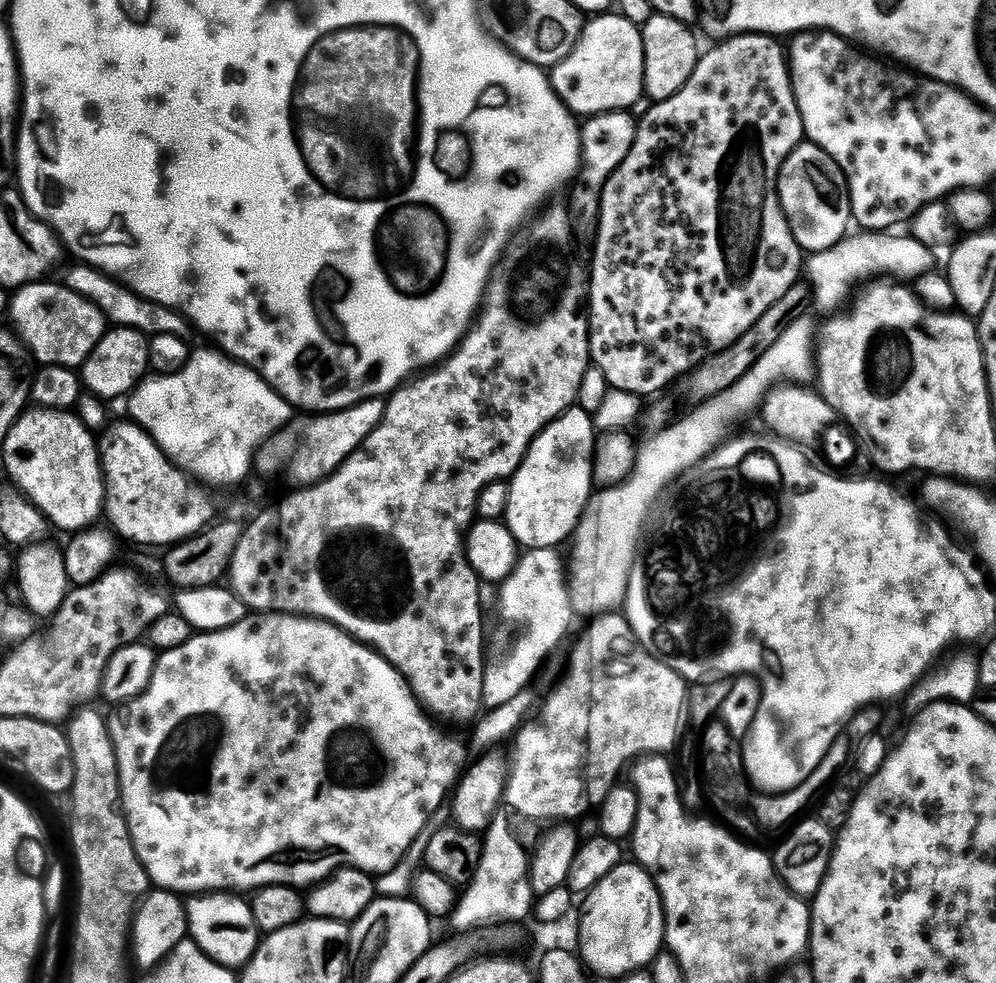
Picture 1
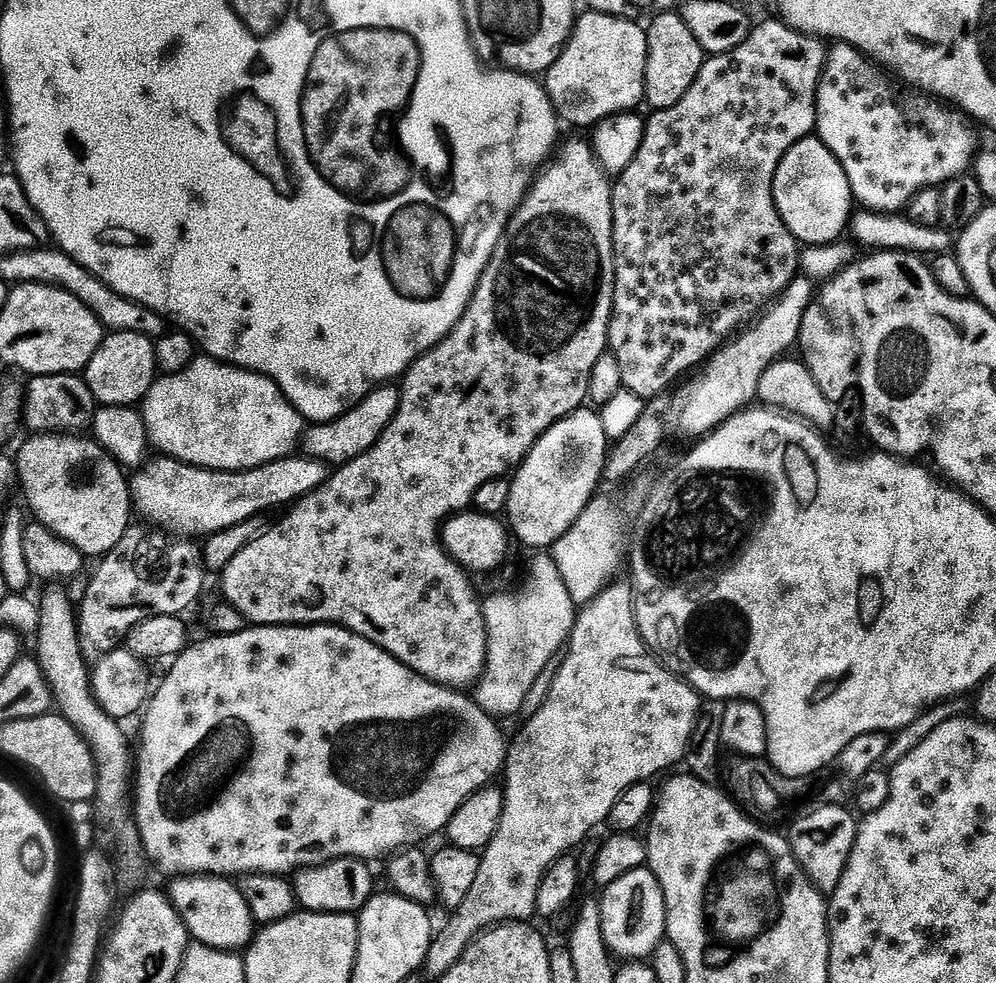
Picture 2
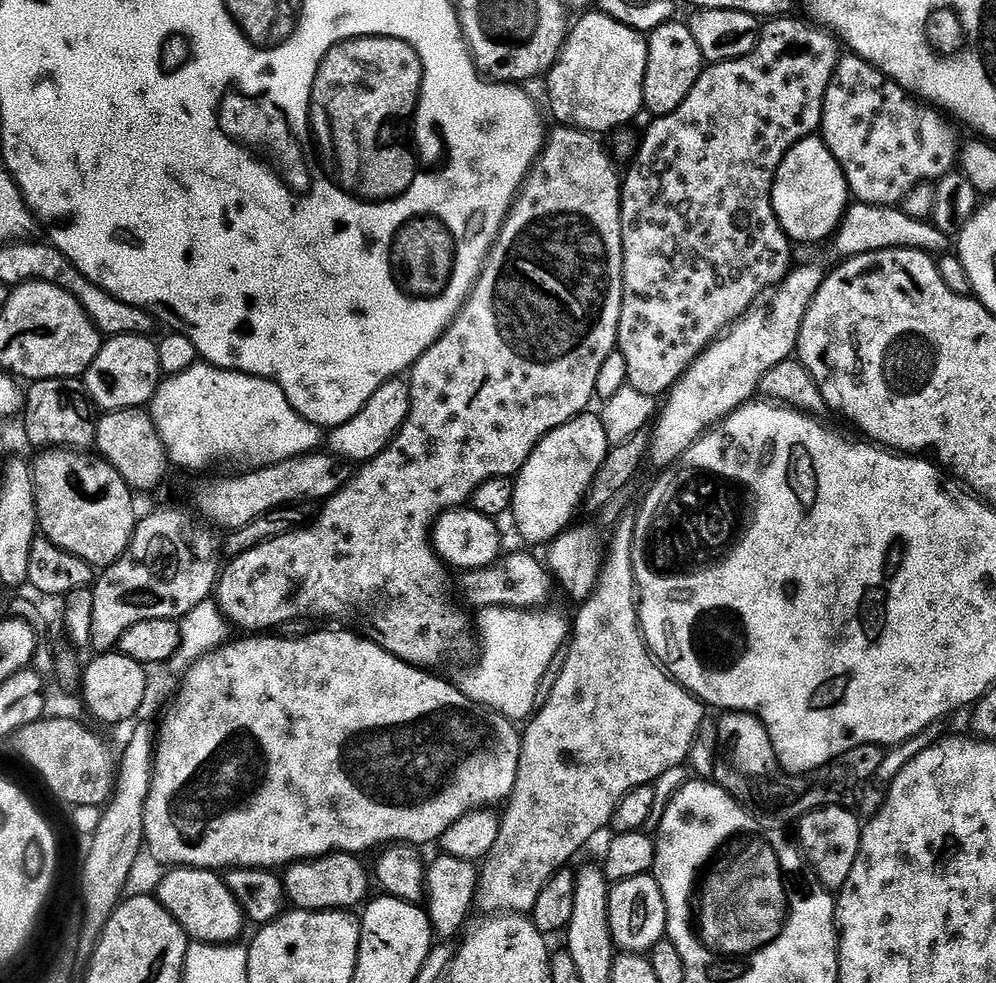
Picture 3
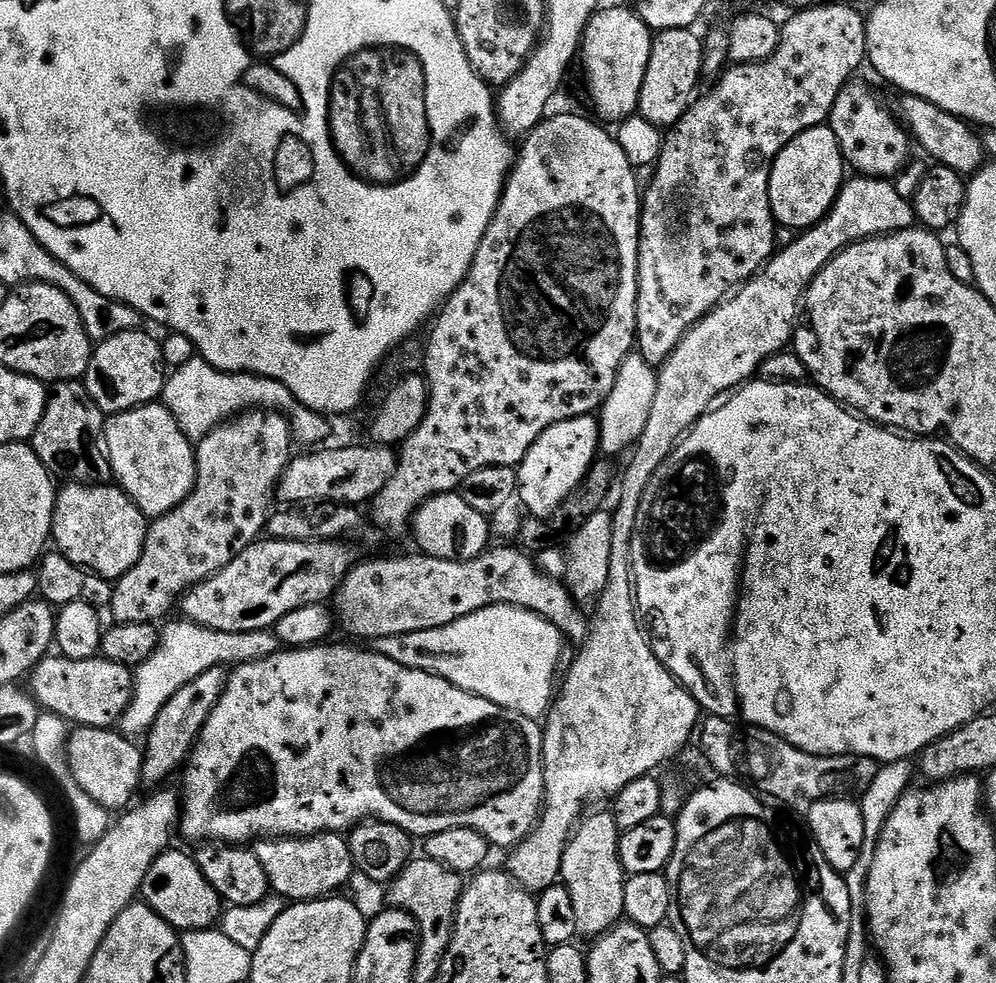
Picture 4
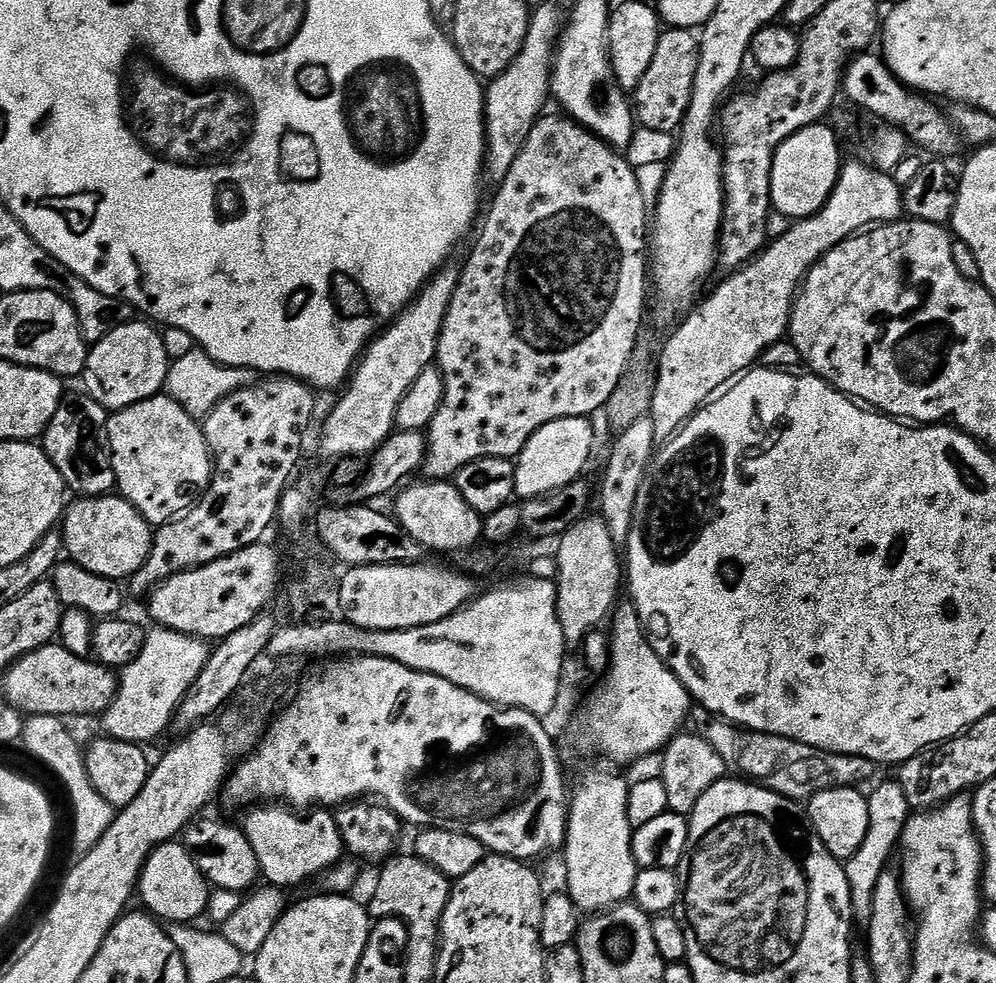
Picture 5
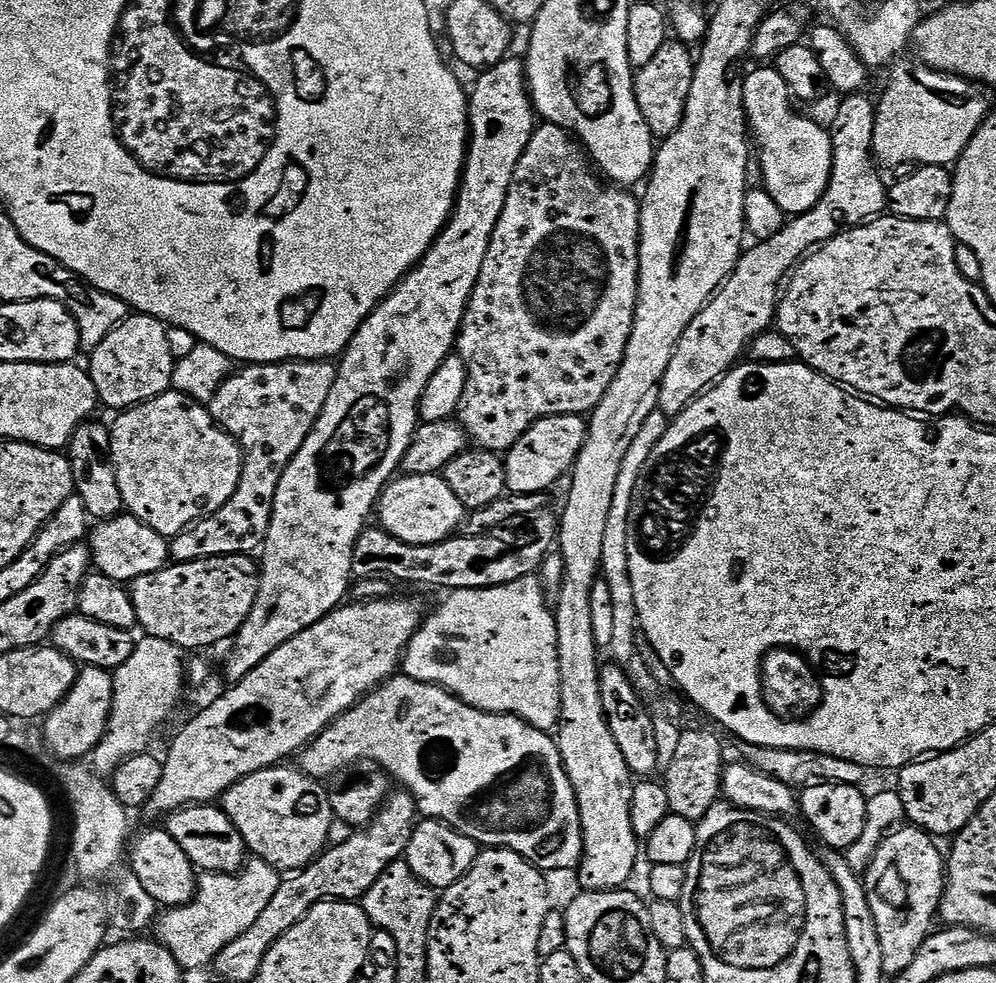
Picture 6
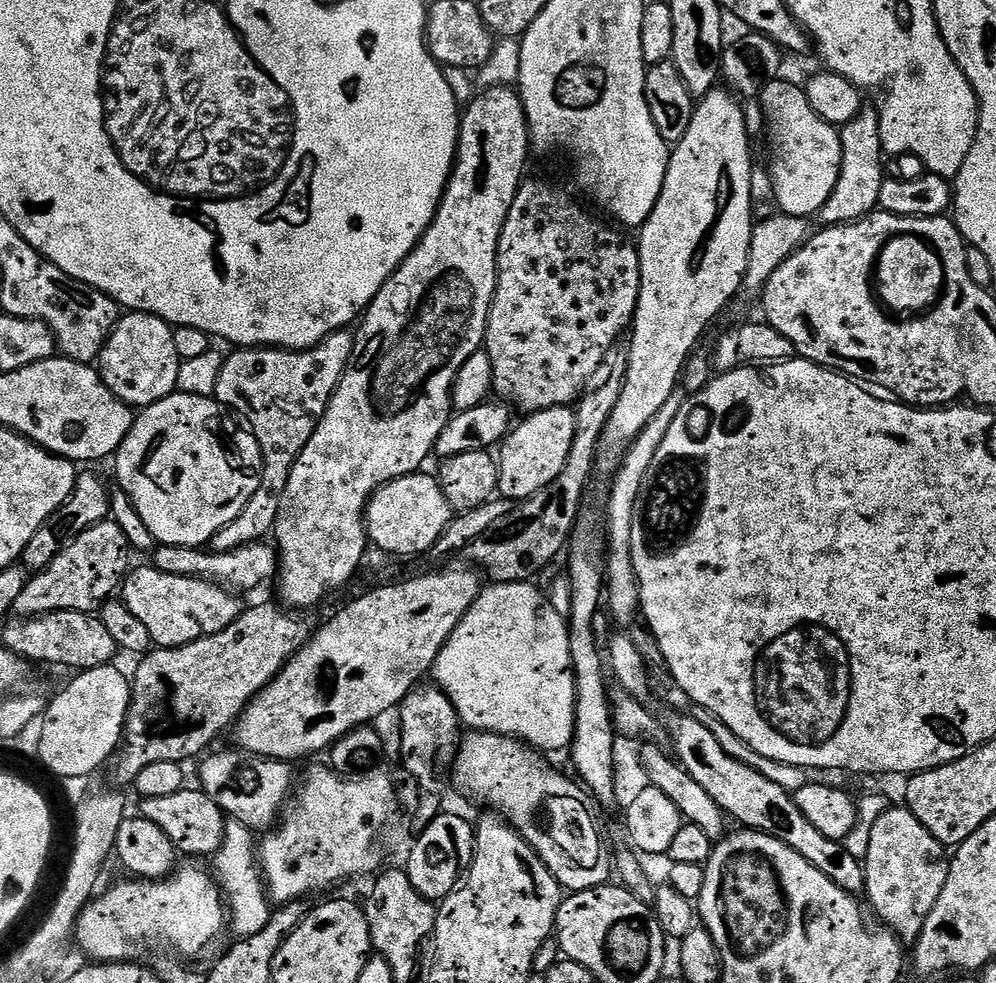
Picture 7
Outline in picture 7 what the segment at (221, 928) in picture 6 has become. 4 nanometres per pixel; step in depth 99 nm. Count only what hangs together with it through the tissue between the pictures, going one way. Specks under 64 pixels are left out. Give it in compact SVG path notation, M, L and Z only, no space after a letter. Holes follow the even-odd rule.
M227 819L224 823L222 846L213 857L212 863L214 878L221 888L228 909L230 930L232 928L239 939L248 939L258 934L268 923L272 906L259 869L256 838L252 830L237 820Z

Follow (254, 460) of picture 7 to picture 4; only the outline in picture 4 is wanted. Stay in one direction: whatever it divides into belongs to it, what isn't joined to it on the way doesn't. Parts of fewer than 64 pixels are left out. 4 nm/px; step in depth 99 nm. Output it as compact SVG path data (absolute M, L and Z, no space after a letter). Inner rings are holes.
M163 403L111 413L104 421L104 449L108 451L115 483L124 489L145 518L166 515L192 492L196 481L194 444Z

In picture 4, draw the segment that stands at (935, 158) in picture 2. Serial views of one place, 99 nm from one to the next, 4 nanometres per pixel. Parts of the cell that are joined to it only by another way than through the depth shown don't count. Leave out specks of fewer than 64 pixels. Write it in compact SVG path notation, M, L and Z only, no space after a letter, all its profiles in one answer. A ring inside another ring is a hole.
M860 78L853 79L838 94L832 107L830 126L849 169L857 168L855 171L859 175L869 178L892 178L909 163L910 133L893 109L892 112L884 105L883 98Z

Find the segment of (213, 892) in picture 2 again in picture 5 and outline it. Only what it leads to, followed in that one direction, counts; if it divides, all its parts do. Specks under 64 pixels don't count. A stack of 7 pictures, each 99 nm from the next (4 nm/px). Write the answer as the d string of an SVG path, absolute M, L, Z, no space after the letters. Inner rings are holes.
M169 842L156 848L140 873L138 896L144 899L149 913L157 921L191 925L209 911L210 885L198 870L194 858L180 842Z

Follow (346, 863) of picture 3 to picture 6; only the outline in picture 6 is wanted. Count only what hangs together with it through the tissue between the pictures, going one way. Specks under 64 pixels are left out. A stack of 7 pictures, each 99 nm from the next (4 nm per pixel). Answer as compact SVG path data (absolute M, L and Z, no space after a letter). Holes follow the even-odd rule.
M273 766L263 768L254 774L242 777L236 784L224 791L222 807L224 813L234 822L238 834L242 834L245 849L253 857L264 860L281 874L295 874L312 863L321 852L329 847L328 835L332 832L334 817L329 789L324 789L319 779L308 775L299 767Z

